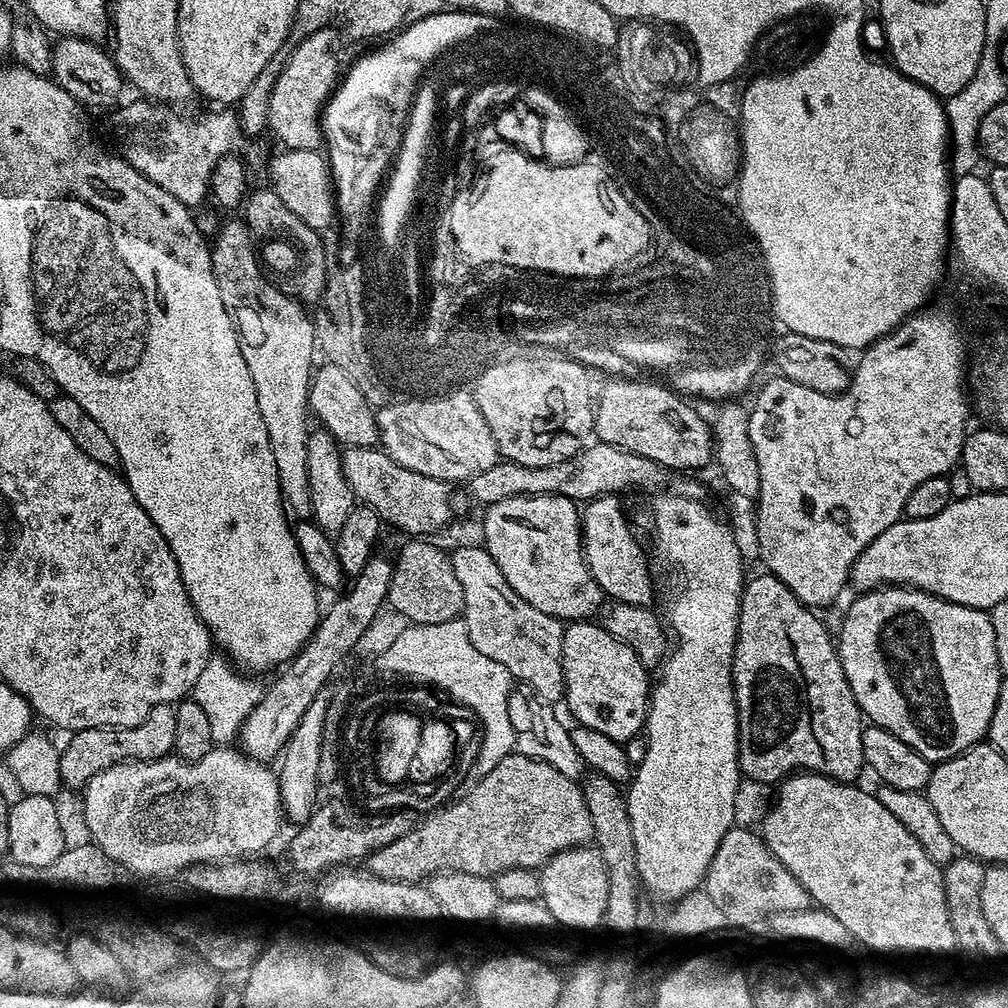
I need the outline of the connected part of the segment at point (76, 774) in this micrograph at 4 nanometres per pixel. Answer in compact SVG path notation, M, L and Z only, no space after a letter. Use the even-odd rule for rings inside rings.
M159 704L146 714L146 718L133 728L87 728L73 732L67 737L68 745L63 745L60 753L60 778L76 790L83 789L89 778L105 772L110 766L121 764L124 760L157 760L169 755L174 749L175 707Z

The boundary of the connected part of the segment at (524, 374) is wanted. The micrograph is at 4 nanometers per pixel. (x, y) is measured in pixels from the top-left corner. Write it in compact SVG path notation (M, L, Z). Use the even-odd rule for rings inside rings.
M534 344L524 348L524 352L516 352L516 356L508 356L508 360L500 360L500 364L484 365L474 387L476 405L482 410L482 418L486 418L503 459L522 466L554 466L580 455L594 432L594 388L592 392L587 367L558 349Z

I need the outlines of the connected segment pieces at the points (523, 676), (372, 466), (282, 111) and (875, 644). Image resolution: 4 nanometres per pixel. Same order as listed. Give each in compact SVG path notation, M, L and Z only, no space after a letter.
M463 546L452 550L450 555L465 599L462 619L475 649L506 666L513 681L529 684L524 686L539 699L545 702L563 701L562 638L565 621L542 614L542 610L534 610L530 602L518 598L518 594L510 590L510 582L502 578L502 570L498 570L498 562L490 558L487 548Z
M379 447L350 448L342 452L342 470L350 490L361 505L374 509L385 525L393 524L400 532L412 538L424 538L429 533L451 525L452 488L446 480L426 478L426 474L414 474L406 466L398 466Z
M331 27L303 37L296 49L291 49L278 82L270 94L267 131L281 140L285 149L317 151L322 144L322 113L338 84L336 52L332 49Z
M885 586L864 590L857 596L860 597L849 606L848 613L840 624L838 651L842 670L846 674L846 682L858 702L861 713L875 727L890 730L894 735L899 736L902 742L906 742L906 746L910 746L915 752L922 754L922 758L930 762L949 760L952 756L957 756L959 752L965 752L970 746L981 743L988 735L990 718L994 714L994 702L998 702L998 686L1002 679L991 615L979 608L955 604L942 599L941 596L932 596L928 592L921 592L918 588L907 586Z

